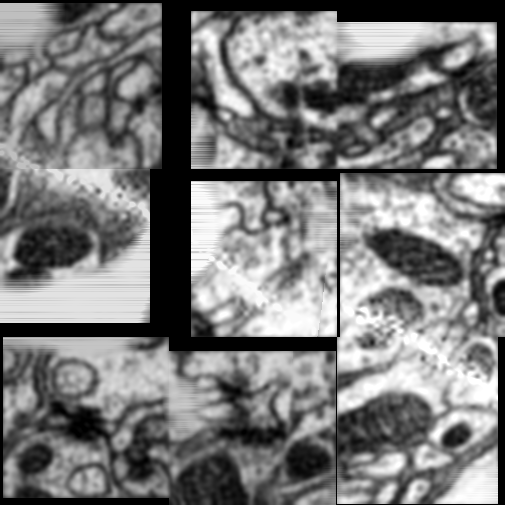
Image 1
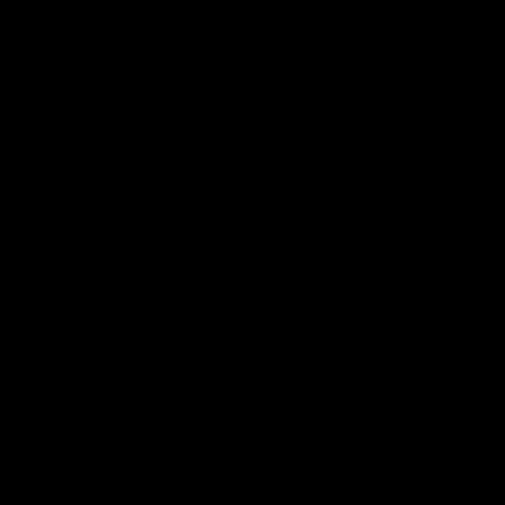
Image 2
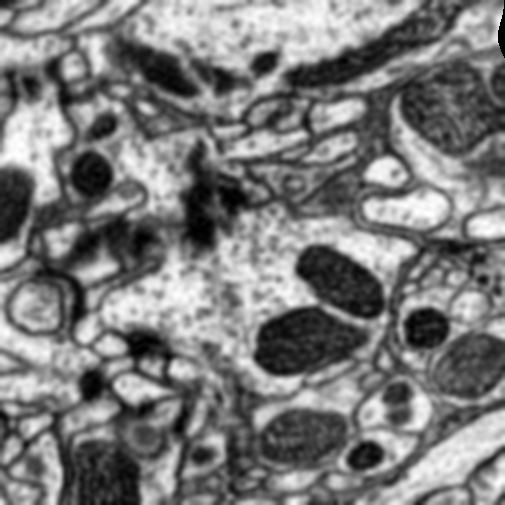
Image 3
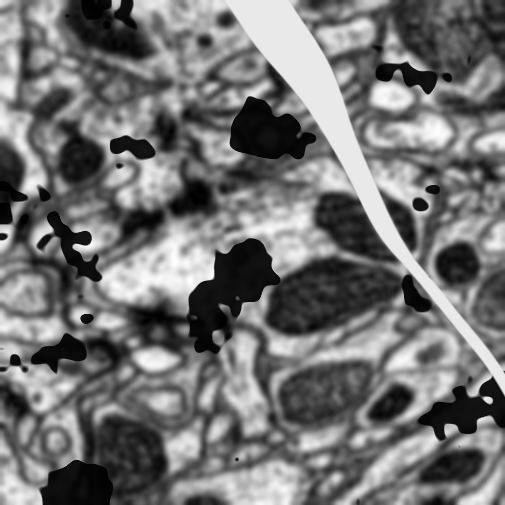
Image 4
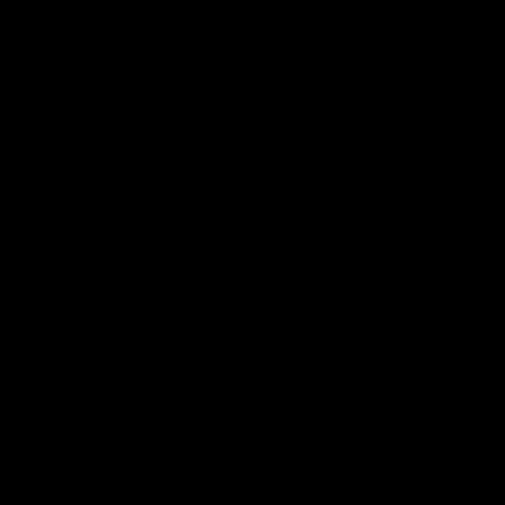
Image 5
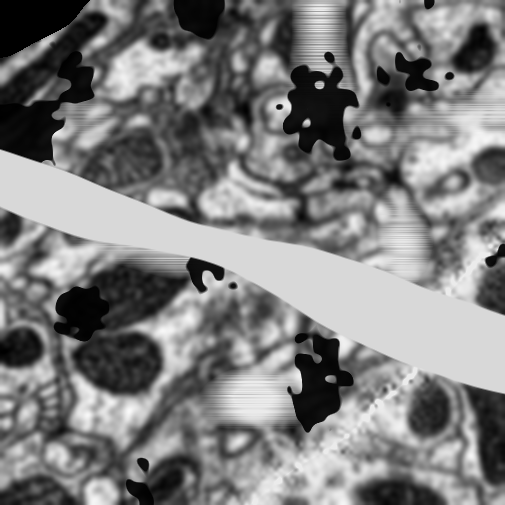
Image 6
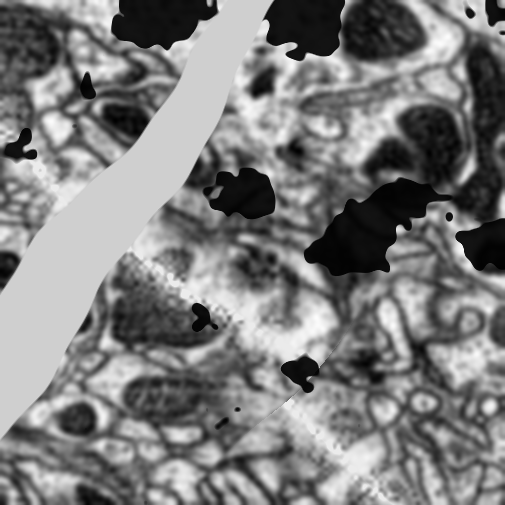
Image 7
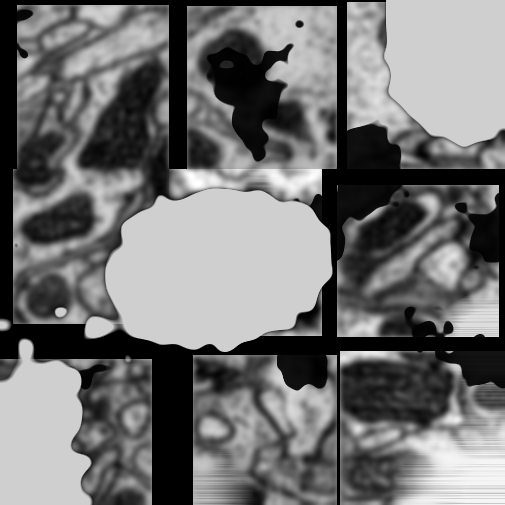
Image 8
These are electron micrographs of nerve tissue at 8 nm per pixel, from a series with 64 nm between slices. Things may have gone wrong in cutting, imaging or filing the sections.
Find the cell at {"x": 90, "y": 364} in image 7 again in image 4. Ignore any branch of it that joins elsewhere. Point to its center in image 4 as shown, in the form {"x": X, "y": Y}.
{"x": 410, "y": 322}

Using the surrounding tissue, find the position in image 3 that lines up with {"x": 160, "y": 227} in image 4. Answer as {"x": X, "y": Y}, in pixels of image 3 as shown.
{"x": 166, "y": 253}

